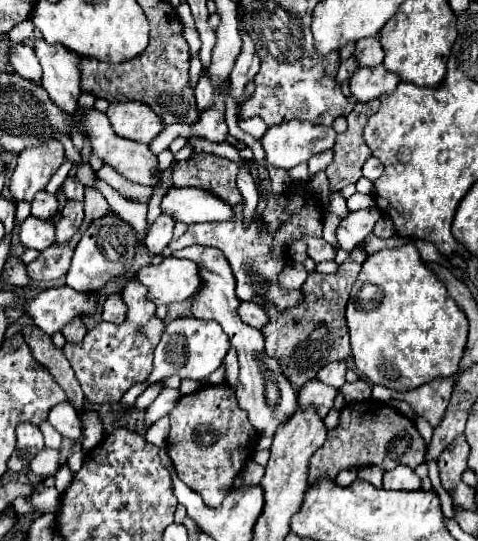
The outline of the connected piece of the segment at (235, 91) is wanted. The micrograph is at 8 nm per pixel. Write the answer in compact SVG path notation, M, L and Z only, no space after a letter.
M240 27L240 33L242 33L242 53L240 57L236 59L236 65L232 69L232 77L230 77L230 95L232 99L238 103L238 99L242 97L246 85L254 79L254 75L258 73L260 69L260 59L256 55L256 49L254 49L254 43L252 39L248 39L246 31Z

